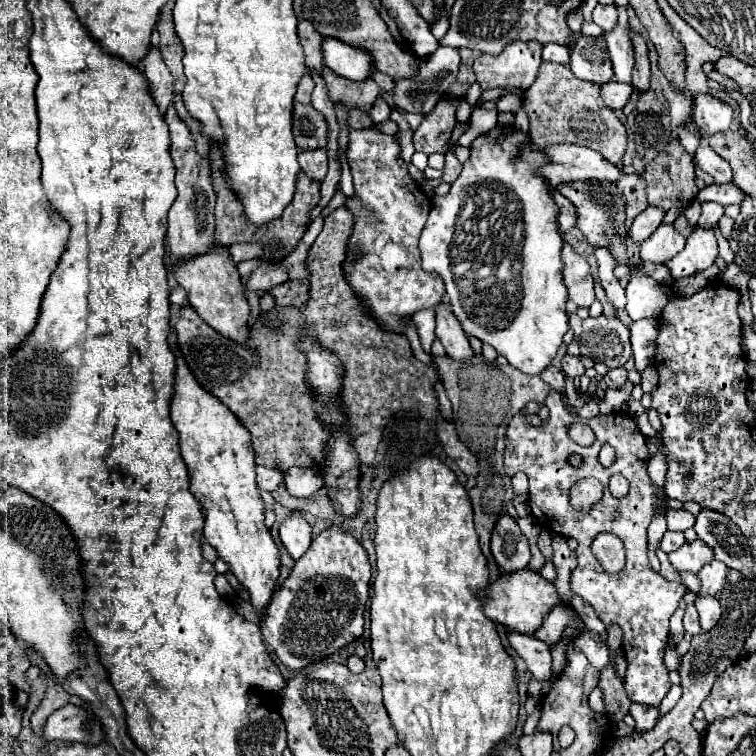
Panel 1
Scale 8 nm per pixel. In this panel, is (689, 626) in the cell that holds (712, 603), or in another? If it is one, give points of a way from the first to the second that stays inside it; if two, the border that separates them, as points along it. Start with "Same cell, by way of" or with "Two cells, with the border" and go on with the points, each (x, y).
Two cells, with the border (695, 604), (699, 614), (699, 623), (703, 631)

